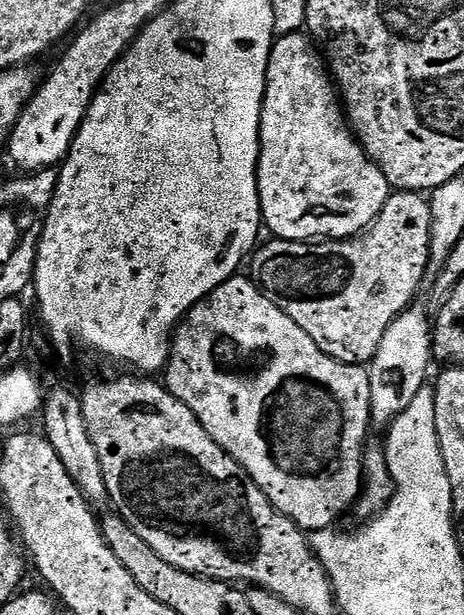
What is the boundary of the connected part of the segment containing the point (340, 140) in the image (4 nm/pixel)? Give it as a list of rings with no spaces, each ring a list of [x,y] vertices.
[[[303,31],[289,32],[289,36],[281,35],[273,43],[260,119],[260,165],[256,177],[262,224],[277,240],[344,240],[363,232],[375,220],[390,189],[382,170],[356,139],[319,47]]]

